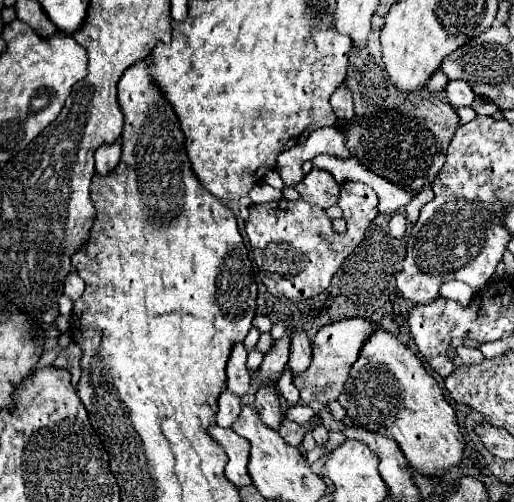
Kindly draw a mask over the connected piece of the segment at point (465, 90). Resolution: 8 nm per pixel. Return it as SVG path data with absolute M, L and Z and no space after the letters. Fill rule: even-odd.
M451 80L451 82L447 82L445 94L449 98L449 104L455 106L455 108L459 108L459 106L471 106L471 102L475 100L475 92L463 80Z

